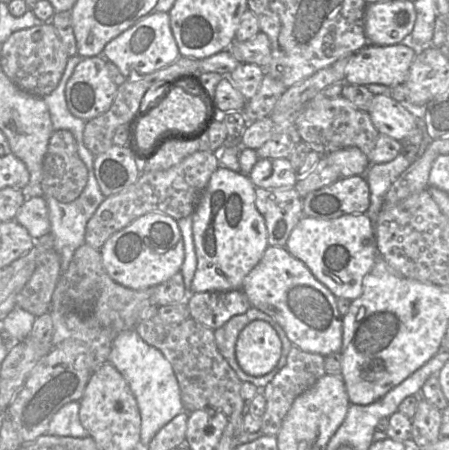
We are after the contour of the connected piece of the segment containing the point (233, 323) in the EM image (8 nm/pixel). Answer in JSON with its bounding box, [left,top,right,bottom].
[214,306,293,390]

